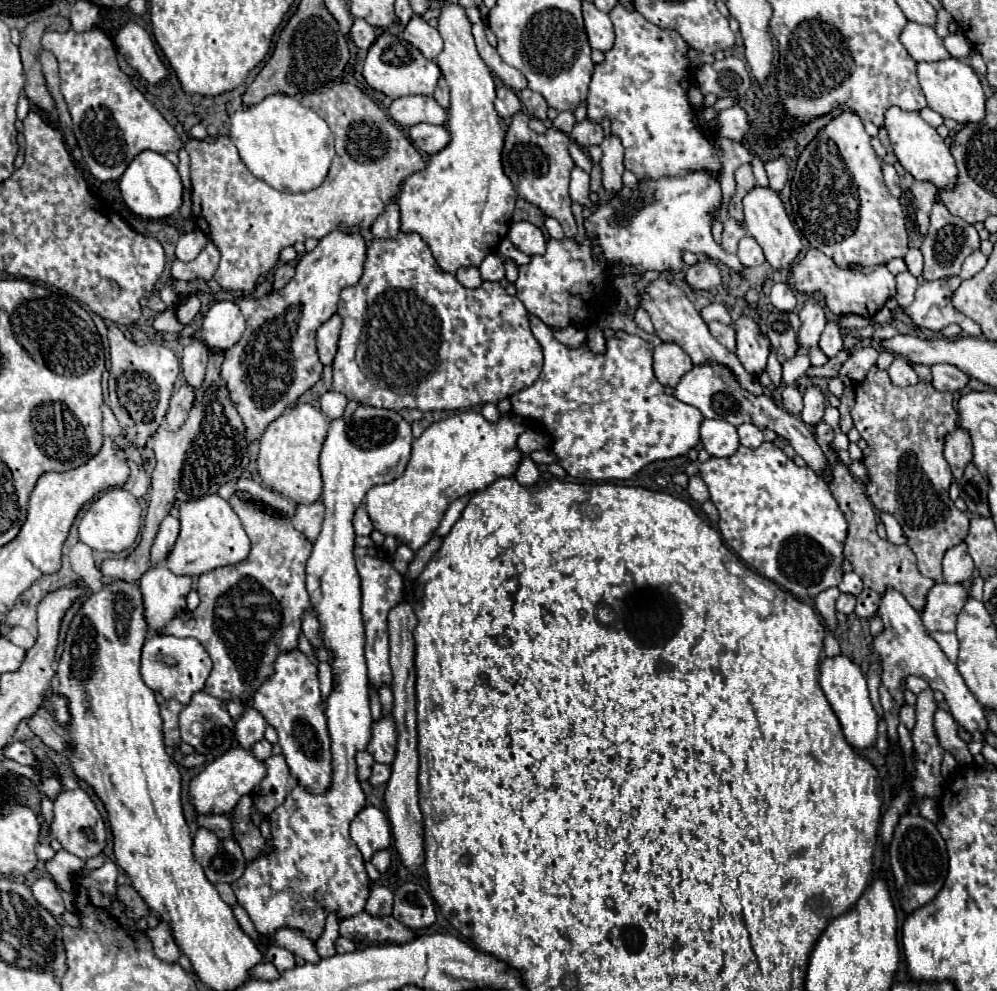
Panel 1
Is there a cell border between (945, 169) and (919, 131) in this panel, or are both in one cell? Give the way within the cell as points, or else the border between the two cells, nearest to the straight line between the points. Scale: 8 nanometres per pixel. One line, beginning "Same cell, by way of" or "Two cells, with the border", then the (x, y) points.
Same cell, by way of (933, 151)

